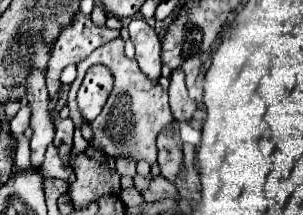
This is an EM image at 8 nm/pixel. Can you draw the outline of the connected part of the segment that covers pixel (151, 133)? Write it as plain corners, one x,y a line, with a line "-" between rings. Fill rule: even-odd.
118,36
116,40
100,46
96,52
92,52
86,60
82,60
78,64
78,76
76,80
70,84
68,90
68,108
70,108
70,118
74,120
74,126
80,130
84,126
84,120
76,108
76,92
82,84
82,78
86,74
86,70
94,64
104,64
112,76
114,76
114,88
110,92
110,98
106,102
106,106
102,108
100,116
96,120
90,122
90,128
94,132
94,138
88,142
88,146
92,148
100,148
108,158
118,160
118,158
128,158
134,162
146,160
148,164
156,162
156,138
162,132
162,128
170,126
174,122
172,112
170,112
170,104
168,104
168,96
166,92
160,88
160,84
152,84
138,68
138,62
134,58
128,58
124,54
124,40

